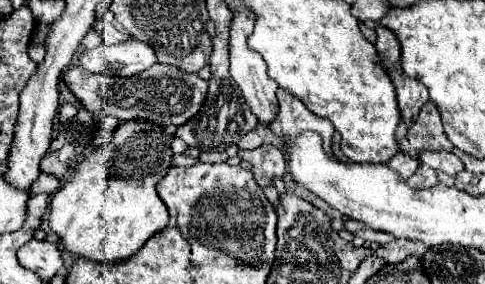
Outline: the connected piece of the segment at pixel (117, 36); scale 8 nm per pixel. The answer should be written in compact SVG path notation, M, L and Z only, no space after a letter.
M106 23L104 31L102 31L102 39L106 39L106 43L110 43L110 45L116 45L116 43L130 39L130 35L126 31L118 31L112 23Z

